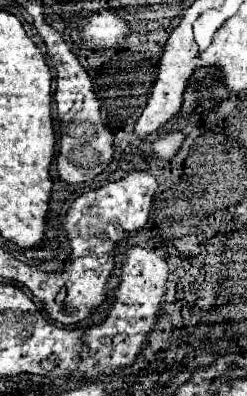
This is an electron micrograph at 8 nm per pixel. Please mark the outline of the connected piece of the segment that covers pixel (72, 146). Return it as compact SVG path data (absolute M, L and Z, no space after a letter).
M46 20L37 24L37 32L42 37L47 47L47 56L57 72L57 85L53 96L57 104L59 122L61 126L65 126L59 136L61 144L59 144L59 156L57 156L57 172L59 172L59 178L69 184L87 182L97 174L101 174L113 162L115 134L101 118L101 106L95 94L95 83L91 82L87 70L79 64L79 60L75 58L60 34L50 27Z

